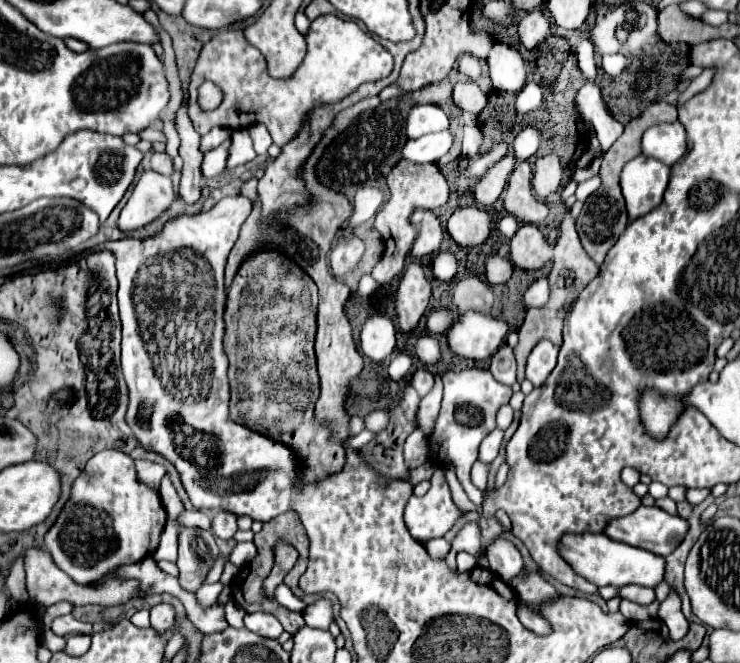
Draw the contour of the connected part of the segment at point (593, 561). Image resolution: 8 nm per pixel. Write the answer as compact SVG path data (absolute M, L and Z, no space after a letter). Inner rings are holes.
M566 533L558 541L558 553L560 557L586 581L606 587L624 587L630 583L642 585L642 587L656 587L664 579L664 559L648 553L638 547L630 547L626 543L616 543L604 533Z

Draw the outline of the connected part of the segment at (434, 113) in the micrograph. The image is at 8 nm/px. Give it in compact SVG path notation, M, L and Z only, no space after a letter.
M416 105L408 113L406 135L408 139L420 139L426 135L434 135L436 131L448 129L446 113L436 105Z

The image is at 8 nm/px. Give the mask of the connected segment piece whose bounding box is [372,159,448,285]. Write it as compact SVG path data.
M400 160L400 163L397 163L394 169L388 173L386 183L388 183L390 195L382 203L380 211L376 213L376 229L382 233L384 241L386 241L386 251L376 267L372 269L372 277L380 285L390 283L392 277L400 275L404 270L404 259L416 239L416 231L410 225L410 215L414 213L414 209L418 209L418 207L438 209L438 207L446 205L446 201L448 201L448 183L436 165L428 165L428 163L420 165L420 163Z

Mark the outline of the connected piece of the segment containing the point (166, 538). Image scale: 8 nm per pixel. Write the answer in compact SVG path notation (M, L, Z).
M168 519L166 527L164 527L162 535L160 535L160 545L154 551L156 561L160 561L160 559L176 561L176 557L178 557L178 535L180 535L180 525L176 521Z

